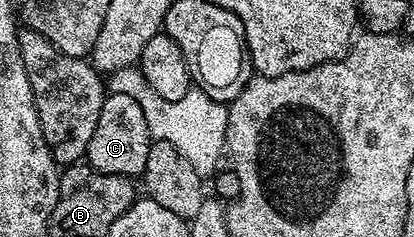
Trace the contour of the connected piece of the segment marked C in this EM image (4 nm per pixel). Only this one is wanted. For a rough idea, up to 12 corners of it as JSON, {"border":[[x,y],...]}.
{"border":[[103,98],[85,161],[135,179],[153,138],[141,103]]}

